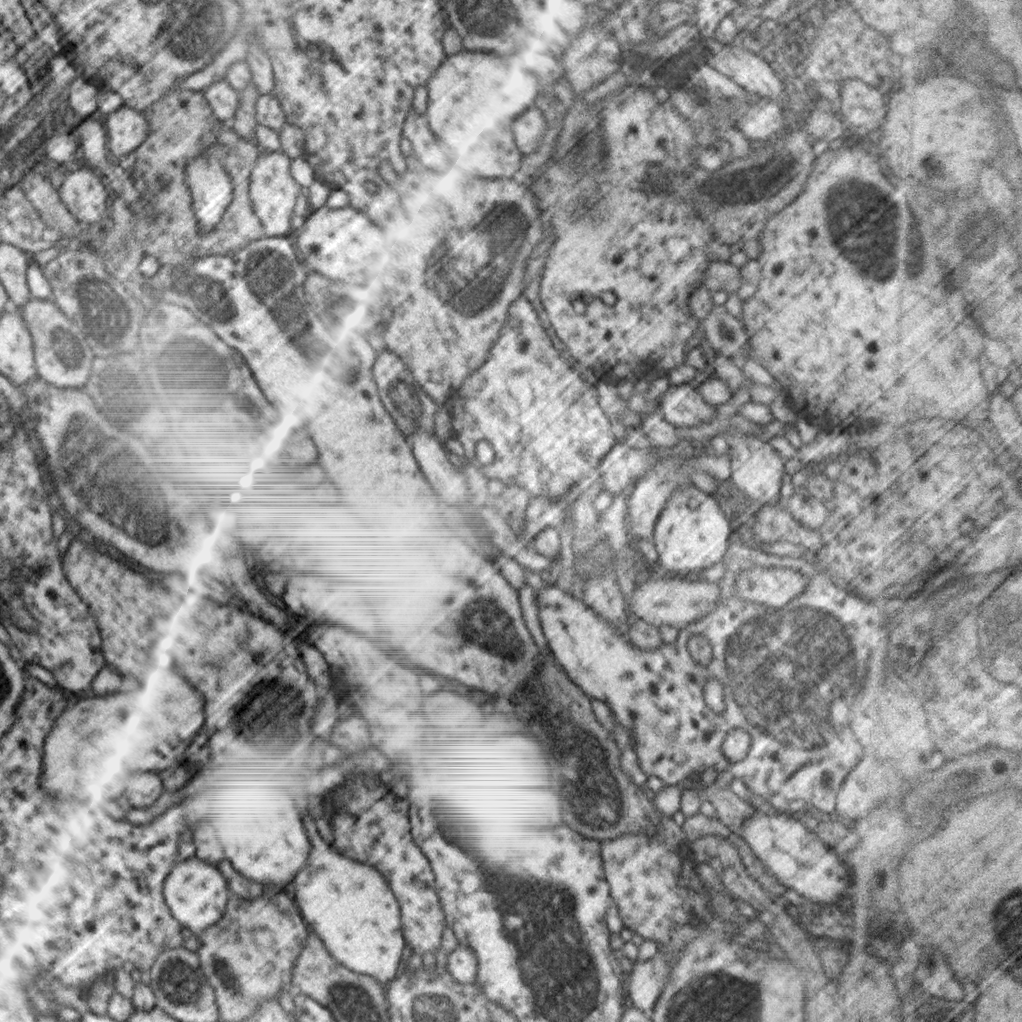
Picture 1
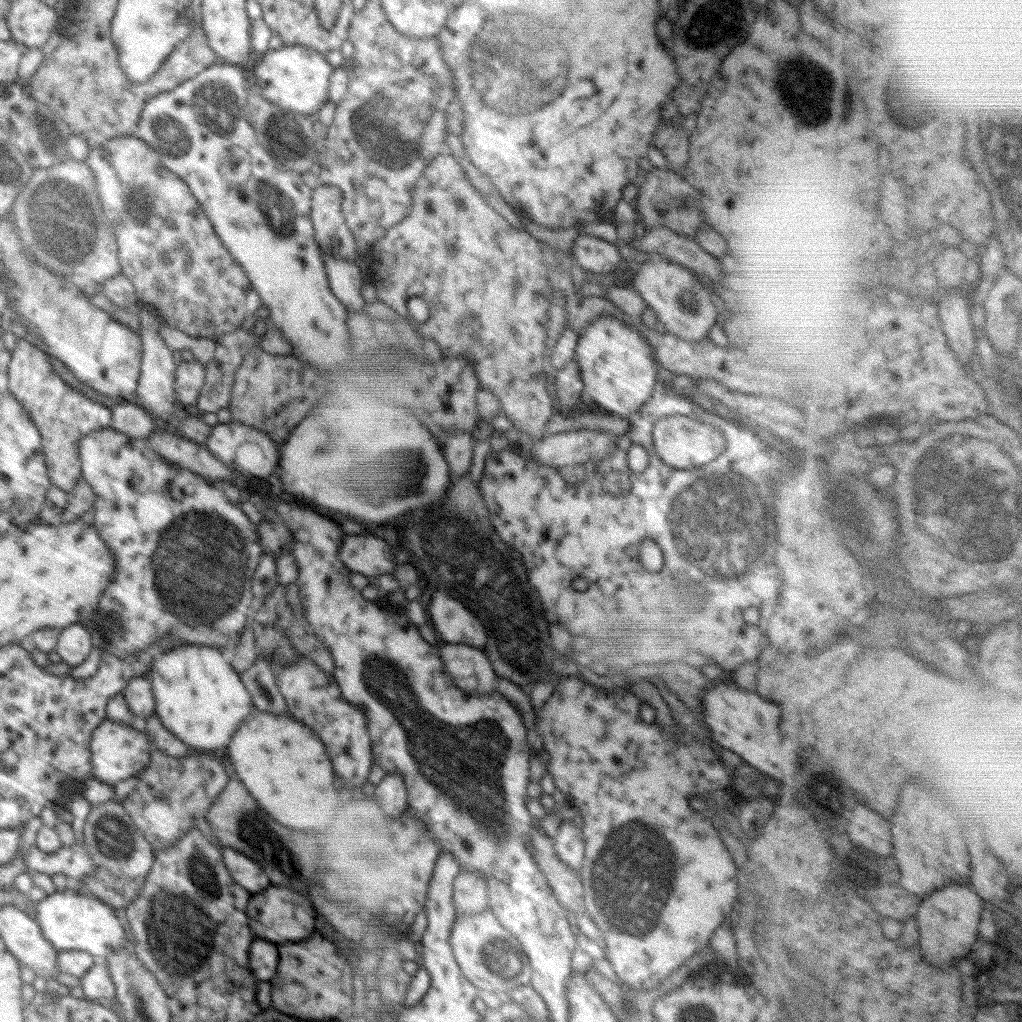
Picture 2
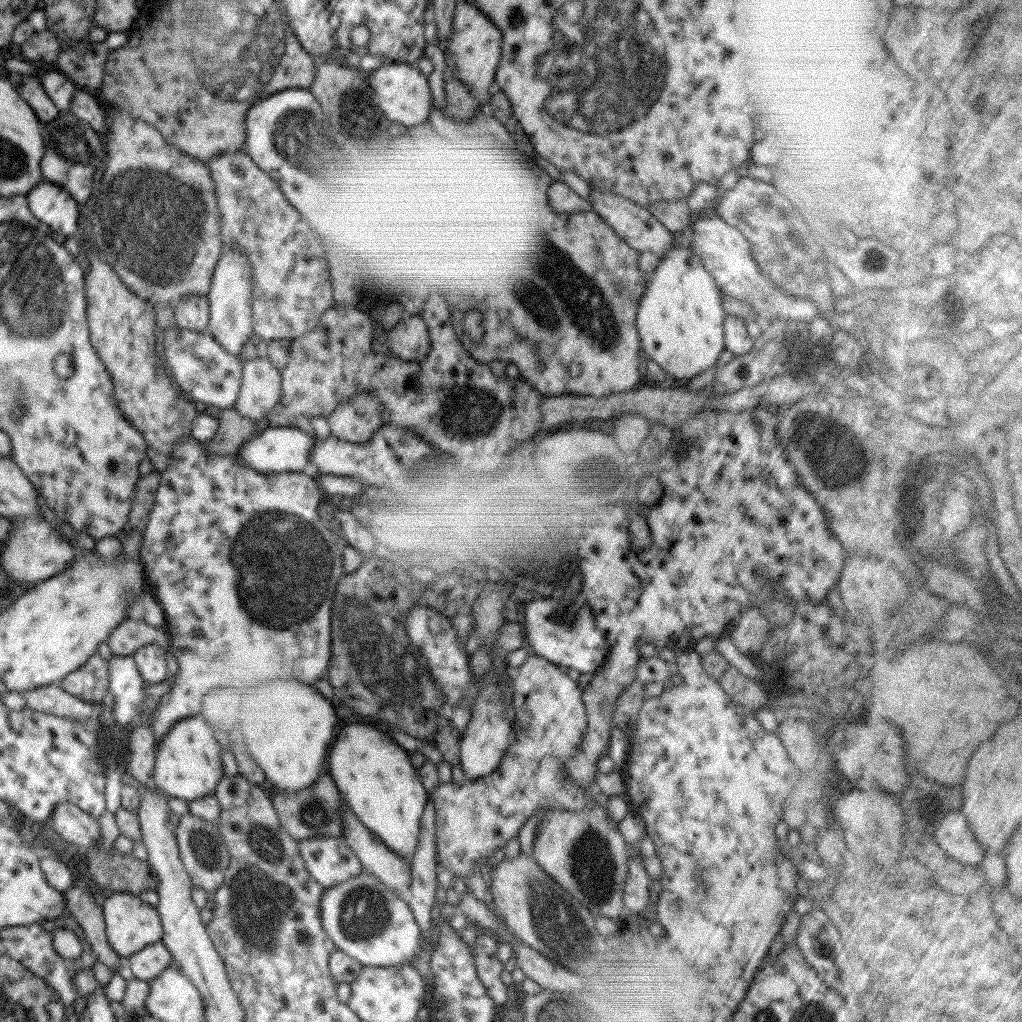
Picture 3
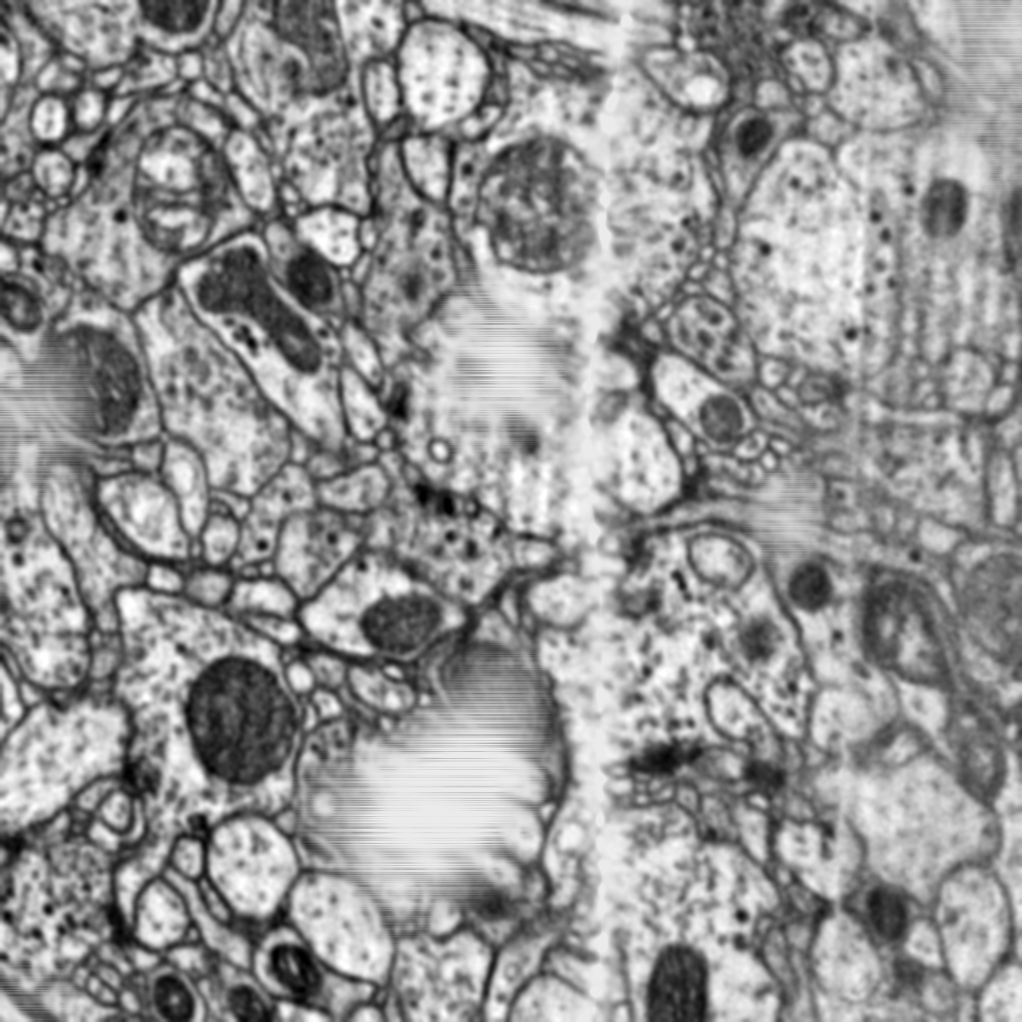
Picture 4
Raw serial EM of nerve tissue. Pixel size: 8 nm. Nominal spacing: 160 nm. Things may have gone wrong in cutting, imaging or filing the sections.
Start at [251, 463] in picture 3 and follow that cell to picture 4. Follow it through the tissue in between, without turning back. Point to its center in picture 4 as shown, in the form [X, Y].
[269, 597]

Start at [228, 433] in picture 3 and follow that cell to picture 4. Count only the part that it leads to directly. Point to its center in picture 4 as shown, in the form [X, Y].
[210, 587]

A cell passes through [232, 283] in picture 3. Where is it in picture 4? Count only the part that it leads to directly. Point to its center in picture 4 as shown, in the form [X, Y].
[182, 471]

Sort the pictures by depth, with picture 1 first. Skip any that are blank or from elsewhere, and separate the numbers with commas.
1, 2, 4, 3

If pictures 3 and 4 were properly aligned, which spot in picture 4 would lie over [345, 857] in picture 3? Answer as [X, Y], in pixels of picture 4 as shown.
[317, 1007]

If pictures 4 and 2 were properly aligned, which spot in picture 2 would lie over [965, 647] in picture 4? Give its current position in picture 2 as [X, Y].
[923, 533]

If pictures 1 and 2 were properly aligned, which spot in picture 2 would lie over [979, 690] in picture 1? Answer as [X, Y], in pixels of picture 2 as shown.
[910, 547]

